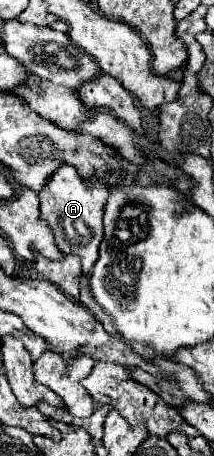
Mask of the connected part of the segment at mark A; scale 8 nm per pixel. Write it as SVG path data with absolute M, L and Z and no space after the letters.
M63 164L39 192L41 220L47 222L55 232L55 242L63 254L75 254L81 258L85 276L91 274L91 268L99 256L99 244L103 240L103 206L107 202L107 196L109 190L103 184L89 186L79 178L77 170L71 164Z

